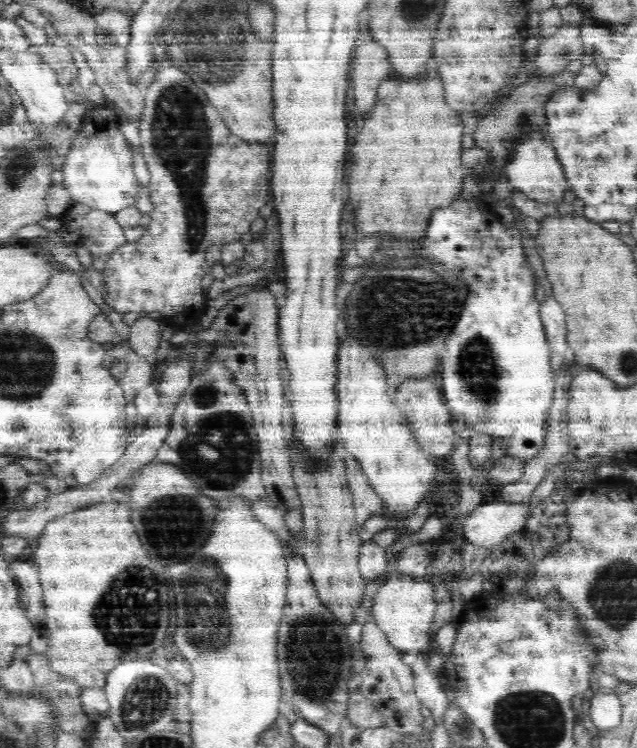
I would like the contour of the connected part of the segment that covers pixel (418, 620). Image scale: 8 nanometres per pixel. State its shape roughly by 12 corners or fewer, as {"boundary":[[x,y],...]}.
{"boundary":[[392,574],[371,618],[398,651],[418,653],[437,613],[428,580]]}

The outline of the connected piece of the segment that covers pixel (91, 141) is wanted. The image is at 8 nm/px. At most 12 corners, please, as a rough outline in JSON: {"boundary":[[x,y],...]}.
{"boundary":[[106,100],[65,157],[74,202],[107,213],[134,203],[130,144]]}

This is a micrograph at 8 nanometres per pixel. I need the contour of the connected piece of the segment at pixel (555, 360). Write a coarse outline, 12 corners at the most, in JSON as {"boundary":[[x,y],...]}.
{"boundary":[[554,296],[540,300],[540,320],[552,348],[551,363],[561,372],[566,352],[564,314]]}

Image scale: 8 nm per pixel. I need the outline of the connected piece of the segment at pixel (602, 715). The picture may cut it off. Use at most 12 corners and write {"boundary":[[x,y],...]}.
{"boundary":[[596,693],[590,717],[597,728],[620,722],[621,702],[616,693]]}

